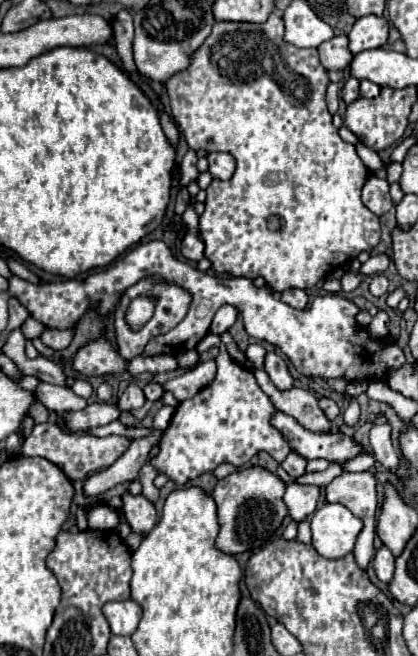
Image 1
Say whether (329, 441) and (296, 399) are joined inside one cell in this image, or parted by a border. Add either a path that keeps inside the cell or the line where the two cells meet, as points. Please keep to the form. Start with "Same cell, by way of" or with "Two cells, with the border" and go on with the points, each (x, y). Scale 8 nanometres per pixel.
Two cells, with the border (275, 411), (288, 414), (288, 416), (300, 422), (304, 428), (314, 432), (327, 432), (330, 429)

